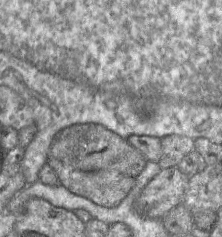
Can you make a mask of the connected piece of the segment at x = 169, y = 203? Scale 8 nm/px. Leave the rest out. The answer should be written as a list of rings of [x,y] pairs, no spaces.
[[[178,167],[162,169],[141,191],[134,202],[134,211],[144,218],[162,219],[165,214],[176,206],[183,204],[190,176],[182,173]]]

